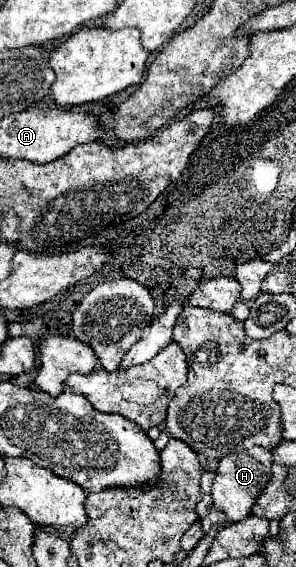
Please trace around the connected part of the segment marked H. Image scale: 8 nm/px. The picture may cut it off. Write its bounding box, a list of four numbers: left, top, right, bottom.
[211,445,273,523]

